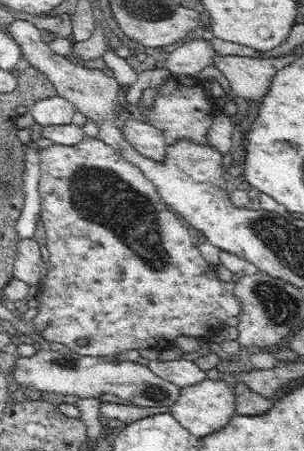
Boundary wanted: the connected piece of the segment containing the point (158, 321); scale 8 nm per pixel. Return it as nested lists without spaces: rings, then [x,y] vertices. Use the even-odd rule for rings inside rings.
[[[85,137],[76,145],[51,145],[47,149],[40,150],[41,157],[41,183],[39,193],[41,196],[41,217],[45,223],[47,233],[47,251],[49,251],[49,273],[42,278],[40,296],[37,297],[37,314],[34,317],[31,331],[41,335],[49,343],[57,342],[67,345],[69,349],[79,355],[91,357],[116,356],[128,349],[159,348],[157,341],[175,341],[179,336],[191,335],[201,337],[209,331],[217,329],[225,324],[229,317],[239,315],[241,311],[240,301],[237,300],[234,283],[221,283],[215,275],[216,268],[211,271],[211,264],[203,261],[199,248],[193,244],[190,229],[178,219],[162,200],[162,196],[155,190],[155,185],[141,173],[136,165],[125,160],[119,151],[107,145],[100,138]]]

